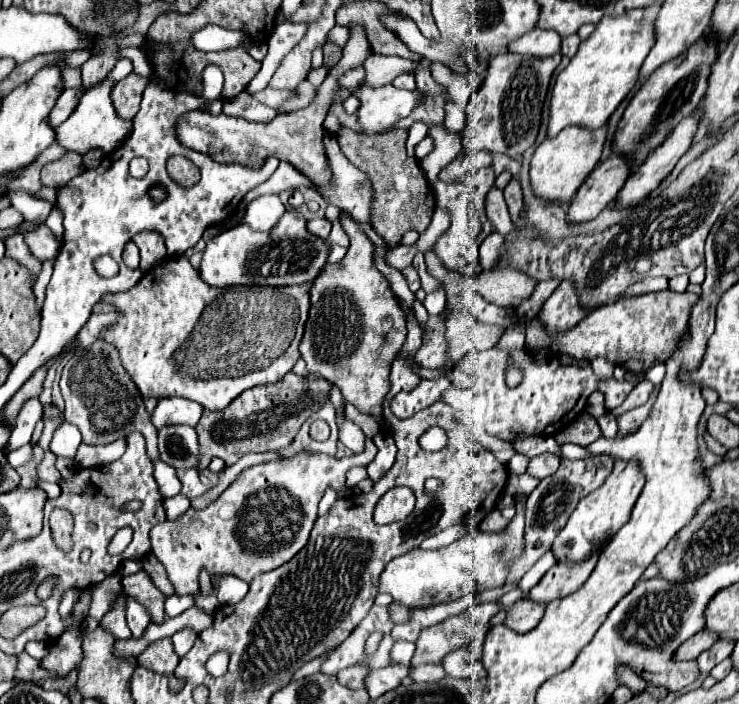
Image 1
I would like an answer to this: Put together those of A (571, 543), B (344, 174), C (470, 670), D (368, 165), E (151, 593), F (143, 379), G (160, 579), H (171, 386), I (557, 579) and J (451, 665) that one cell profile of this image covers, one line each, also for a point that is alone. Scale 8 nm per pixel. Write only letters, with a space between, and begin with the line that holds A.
A
B
C J
D
E
F H
G
I

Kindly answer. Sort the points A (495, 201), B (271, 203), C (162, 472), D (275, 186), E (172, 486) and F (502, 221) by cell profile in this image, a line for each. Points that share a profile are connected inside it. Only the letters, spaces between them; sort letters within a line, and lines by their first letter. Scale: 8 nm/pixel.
A F
B
C E
D

